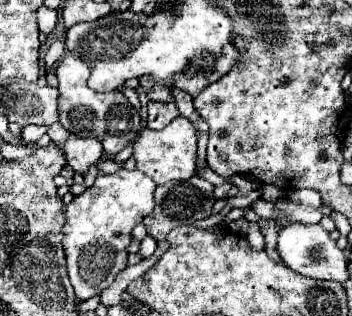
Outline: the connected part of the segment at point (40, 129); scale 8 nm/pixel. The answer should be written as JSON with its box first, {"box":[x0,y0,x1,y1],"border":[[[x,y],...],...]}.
{"box":[22,125,47,143],"border":[[[28,125],[22,130],[22,139],[26,143],[36,143],[47,131],[45,126]]]}

